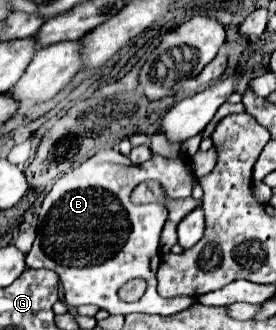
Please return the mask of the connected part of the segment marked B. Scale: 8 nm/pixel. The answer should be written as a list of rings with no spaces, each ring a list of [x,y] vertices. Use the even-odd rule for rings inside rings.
[[[98,150],[90,160],[82,162],[78,168],[66,172],[56,180],[48,196],[44,198],[38,214],[38,234],[30,254],[26,256],[28,268],[48,268],[60,276],[64,298],[68,306],[96,304],[98,308],[108,310],[110,314],[130,314],[130,312],[146,312],[146,314],[174,314],[190,308],[196,300],[190,296],[178,296],[171,299],[162,298],[156,292],[156,270],[160,264],[160,232],[168,218],[168,208],[164,204],[134,204],[130,200],[132,190],[146,180],[158,180],[162,184],[164,196],[168,200],[188,198],[194,188],[194,176],[190,174],[188,162],[180,156],[164,158],[154,154],[154,158],[144,164],[132,164],[128,156],[122,156],[118,150]],[[132,278],[146,280],[146,292],[138,302],[116,302],[116,292]]]

